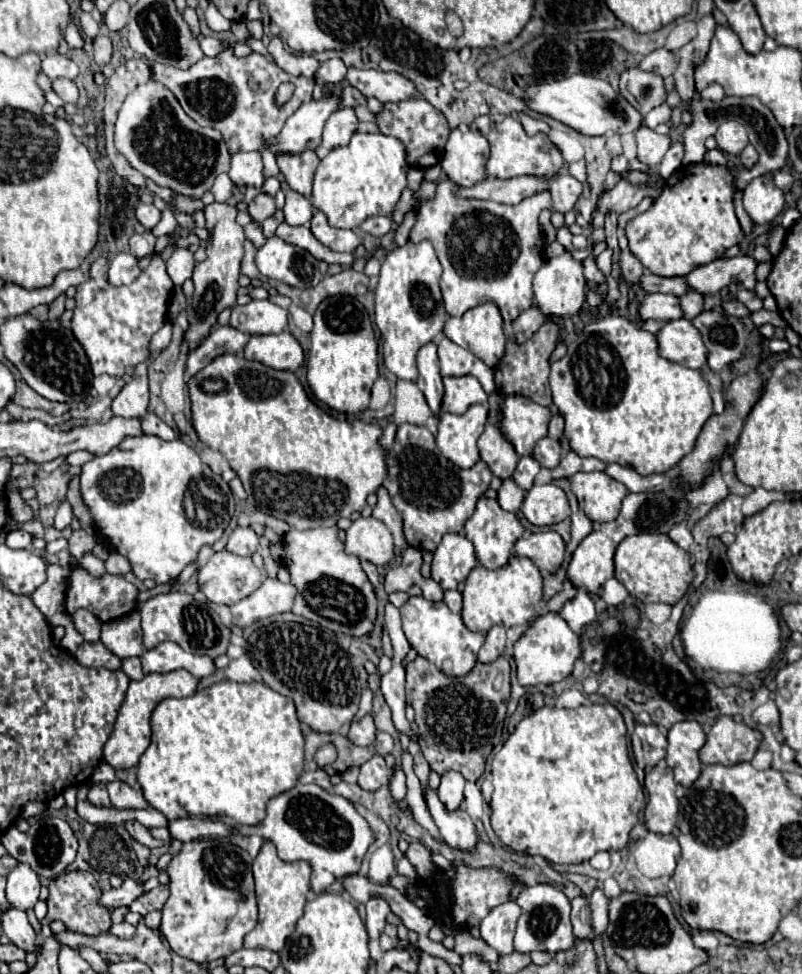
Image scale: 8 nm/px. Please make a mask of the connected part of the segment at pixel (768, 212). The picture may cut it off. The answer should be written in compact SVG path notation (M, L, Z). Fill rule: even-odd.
M769 174L757 176L743 190L743 206L755 224L769 224L785 208L785 194Z

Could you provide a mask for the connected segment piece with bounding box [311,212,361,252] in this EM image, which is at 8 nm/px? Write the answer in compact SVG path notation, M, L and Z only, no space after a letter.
M315 212L311 220L311 232L317 236L321 244L335 252L353 252L361 244L361 236L353 230L341 230L329 226L323 212Z

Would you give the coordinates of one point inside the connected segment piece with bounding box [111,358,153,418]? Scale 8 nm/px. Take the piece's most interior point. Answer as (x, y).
(132, 402)

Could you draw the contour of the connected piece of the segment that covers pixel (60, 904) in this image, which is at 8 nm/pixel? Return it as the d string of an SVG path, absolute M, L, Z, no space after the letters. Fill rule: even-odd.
M65 872L55 880L51 880L49 884L49 898L47 898L49 912L43 918L43 924L61 920L67 926L67 930L83 932L83 934L103 934L109 930L111 920L109 920L109 910L97 904L99 896L101 896L101 888L97 886L91 872Z

